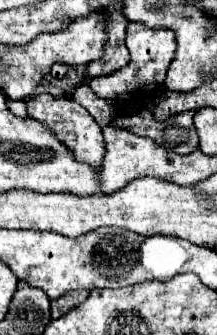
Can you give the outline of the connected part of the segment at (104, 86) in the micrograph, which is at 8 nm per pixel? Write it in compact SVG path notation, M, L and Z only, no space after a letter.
M128 24L126 28L126 46L130 50L130 64L118 72L102 78L84 80L82 84L90 86L104 100L134 100L152 94L158 86L164 84L170 62L176 52L176 36L172 30L164 28L146 28L144 24Z

